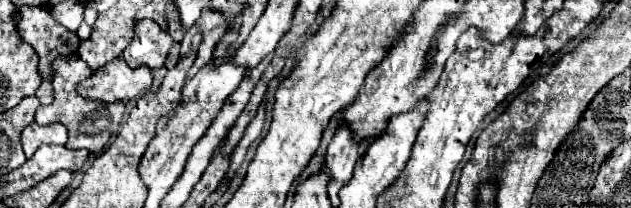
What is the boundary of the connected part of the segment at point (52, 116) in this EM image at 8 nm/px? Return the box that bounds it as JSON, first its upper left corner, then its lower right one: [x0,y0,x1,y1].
[35,58,125,152]

